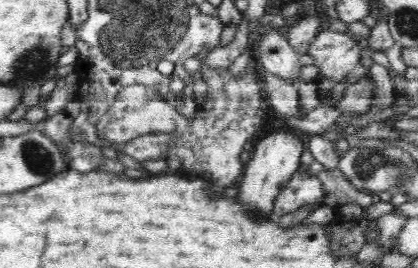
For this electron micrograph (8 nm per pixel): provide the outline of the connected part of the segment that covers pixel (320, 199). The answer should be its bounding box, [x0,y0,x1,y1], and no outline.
[274,171,329,214]

